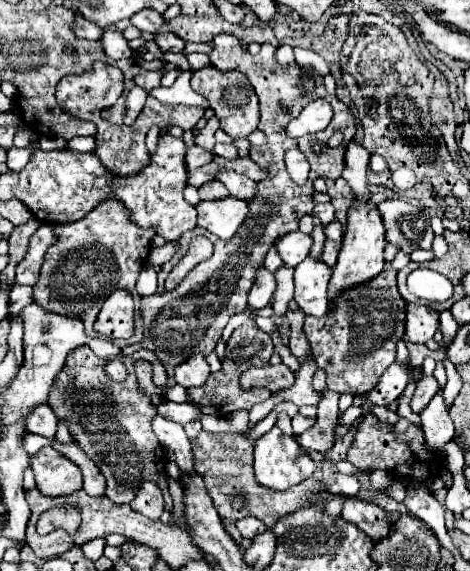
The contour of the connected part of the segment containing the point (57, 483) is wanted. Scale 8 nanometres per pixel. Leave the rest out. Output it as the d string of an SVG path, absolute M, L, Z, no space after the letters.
M51 445L39 449L39 453L31 459L31 467L35 471L37 487L43 495L63 497L81 489L83 485L79 467L67 457L59 455L59 451L55 451Z

